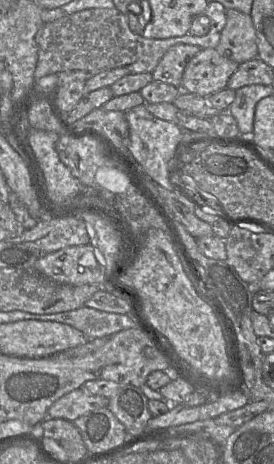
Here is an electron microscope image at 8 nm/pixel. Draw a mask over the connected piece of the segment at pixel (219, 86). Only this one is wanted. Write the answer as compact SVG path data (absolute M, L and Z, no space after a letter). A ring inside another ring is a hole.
M215 48L202 49L187 63L181 91L207 98L227 88L227 83L239 64L221 56Z

